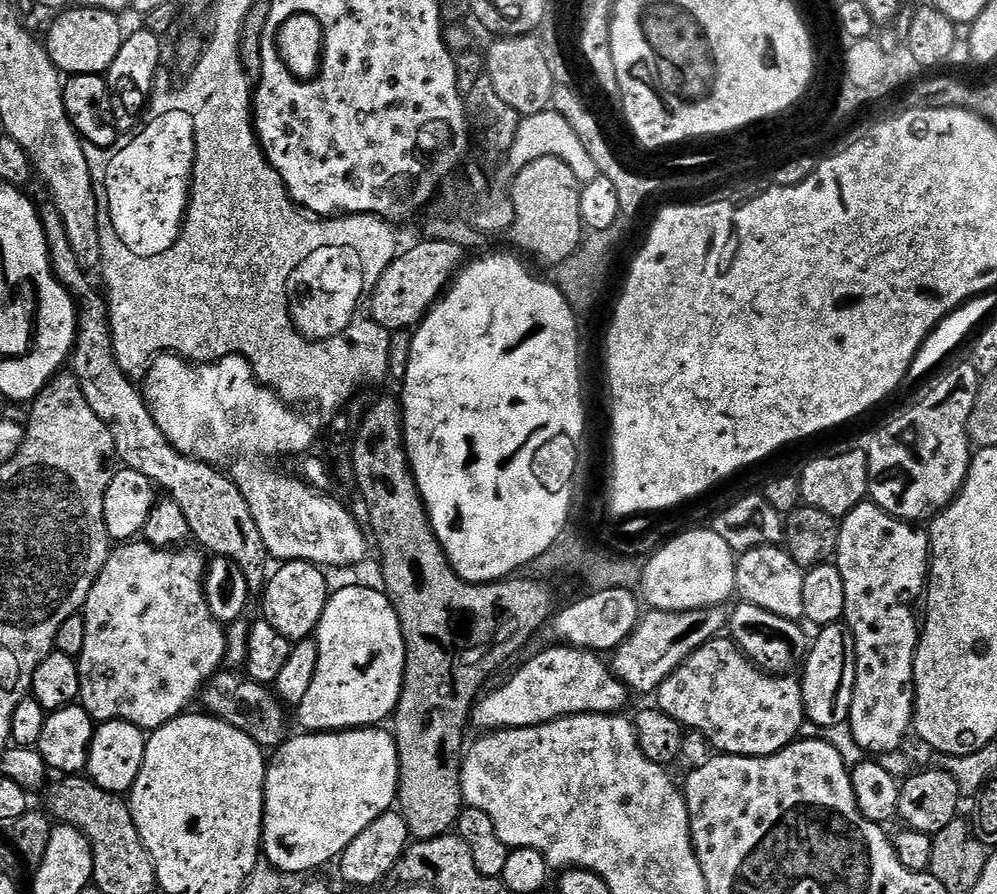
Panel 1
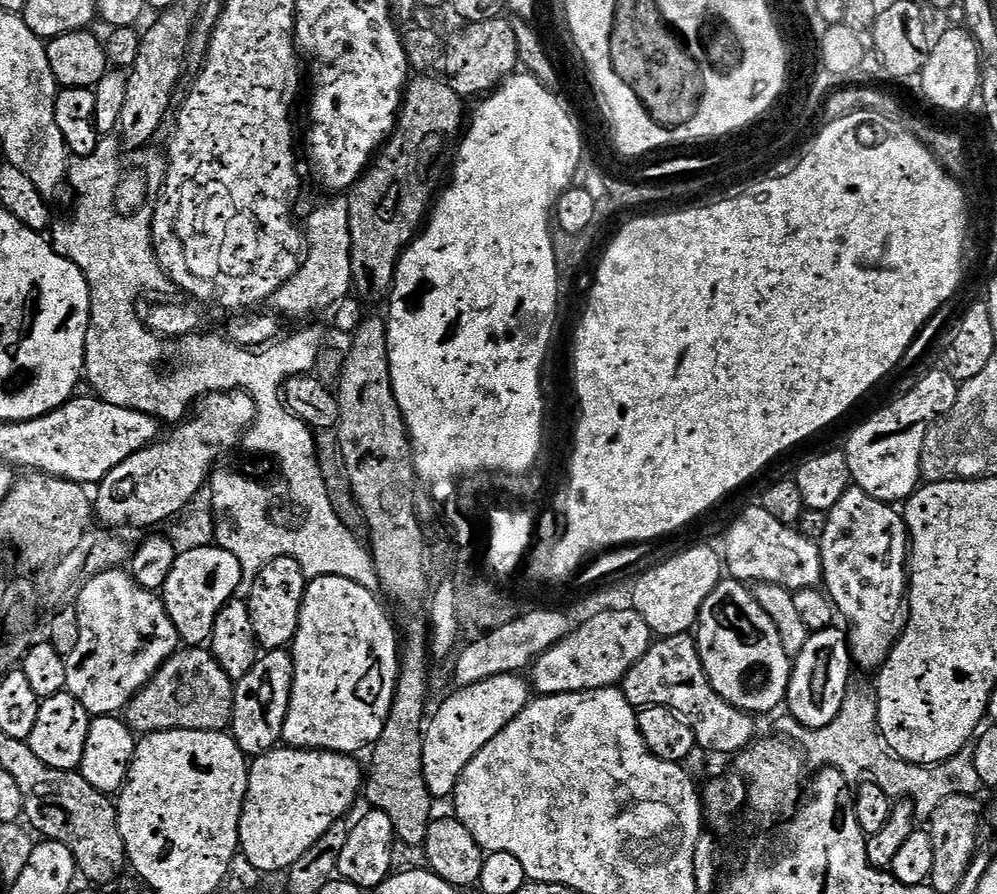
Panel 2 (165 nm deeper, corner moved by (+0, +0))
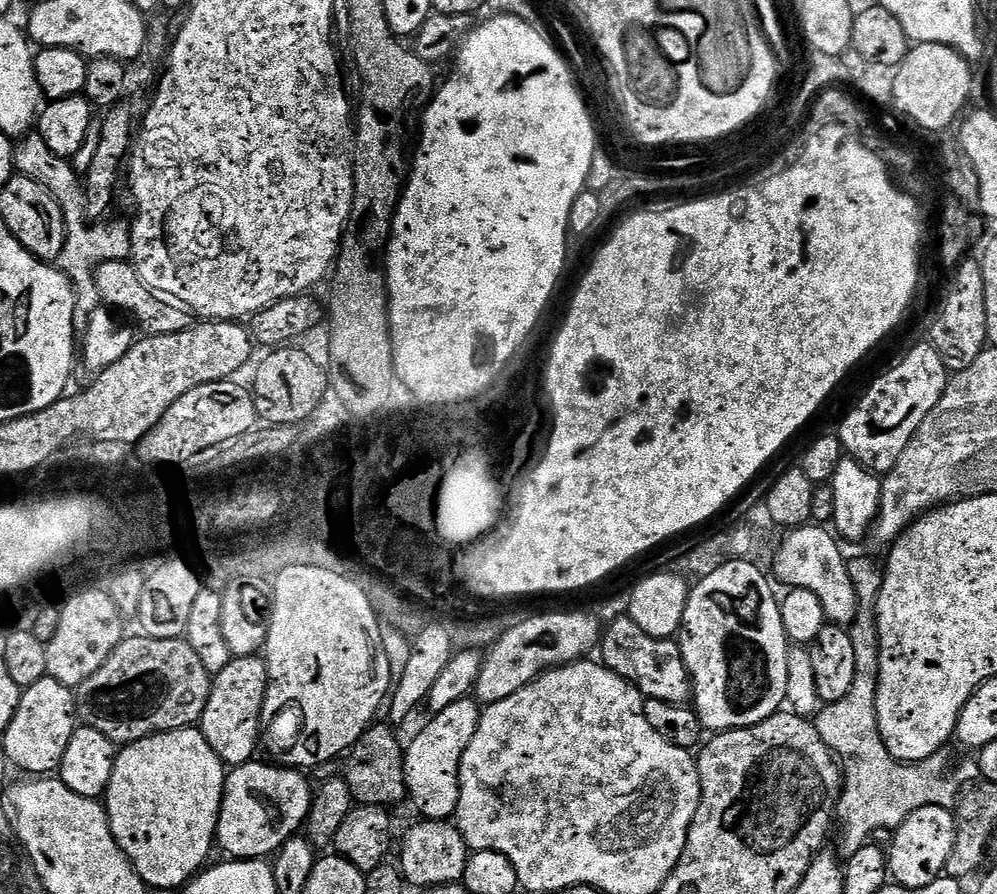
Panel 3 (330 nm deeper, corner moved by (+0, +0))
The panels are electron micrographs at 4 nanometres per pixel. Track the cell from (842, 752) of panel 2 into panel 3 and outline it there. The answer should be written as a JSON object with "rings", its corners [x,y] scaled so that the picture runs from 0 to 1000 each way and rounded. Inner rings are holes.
{"rings":[[[869,622],[854,623],[851,626],[853,651],[857,651],[857,664],[861,664],[861,687],[851,702],[853,718],[857,718],[857,763],[849,781],[826,787],[816,802],[816,809],[824,830],[839,847],[845,865],[843,898],[839,902],[841,931],[843,926],[842,952],[848,959],[865,951],[867,944],[876,938],[878,931],[886,926],[897,928],[917,906],[925,902],[945,902],[958,905],[965,887],[963,881],[984,871],[983,851],[967,850],[955,859],[950,840],[944,839],[932,850],[908,852],[899,850],[889,839],[885,821],[881,817],[881,754],[883,753],[883,706],[881,705],[881,664],[887,650],[886,634]]]}

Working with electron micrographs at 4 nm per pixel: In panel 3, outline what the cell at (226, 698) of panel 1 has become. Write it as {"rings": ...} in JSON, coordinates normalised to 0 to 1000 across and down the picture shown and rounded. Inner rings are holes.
{"rings":[[[129,710],[120,719],[112,735],[90,760],[78,767],[78,801],[87,813],[106,821],[113,832],[133,832],[159,819],[200,811],[212,779],[214,753],[207,749],[203,736],[189,721],[188,715],[154,714]]]}

